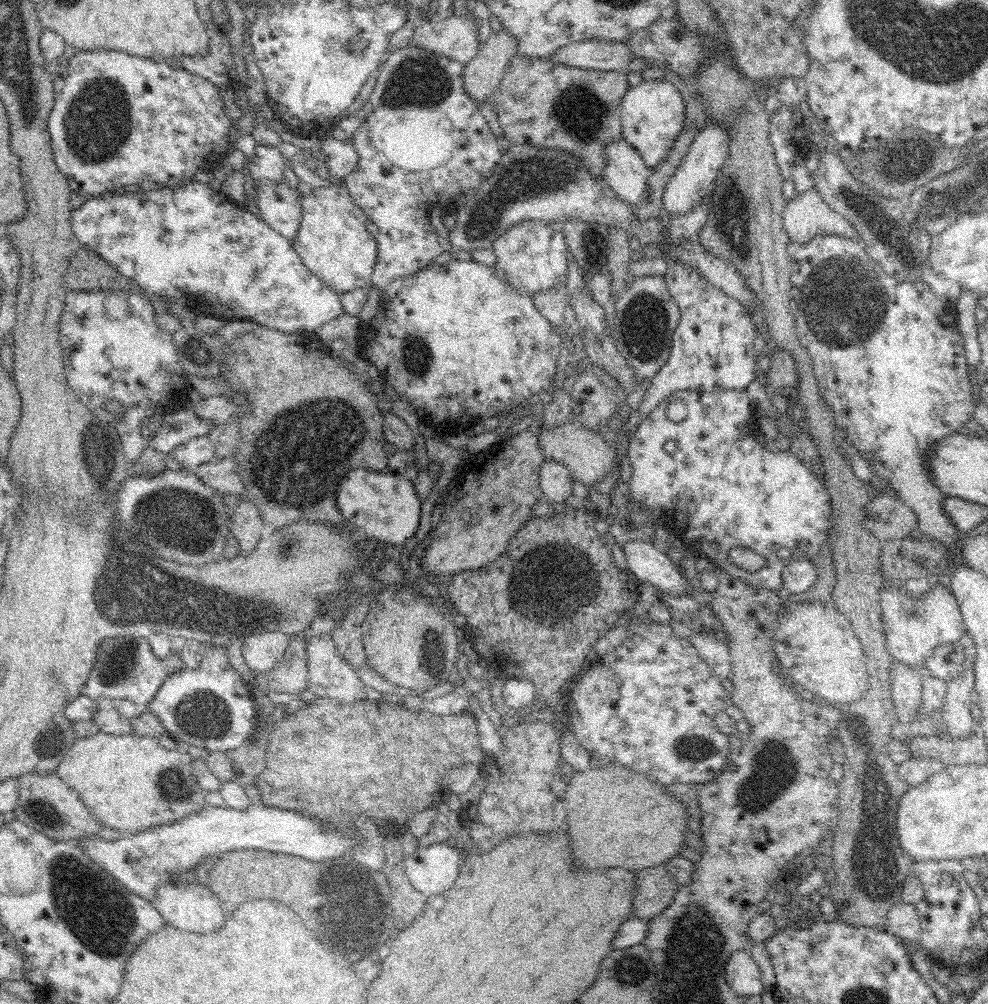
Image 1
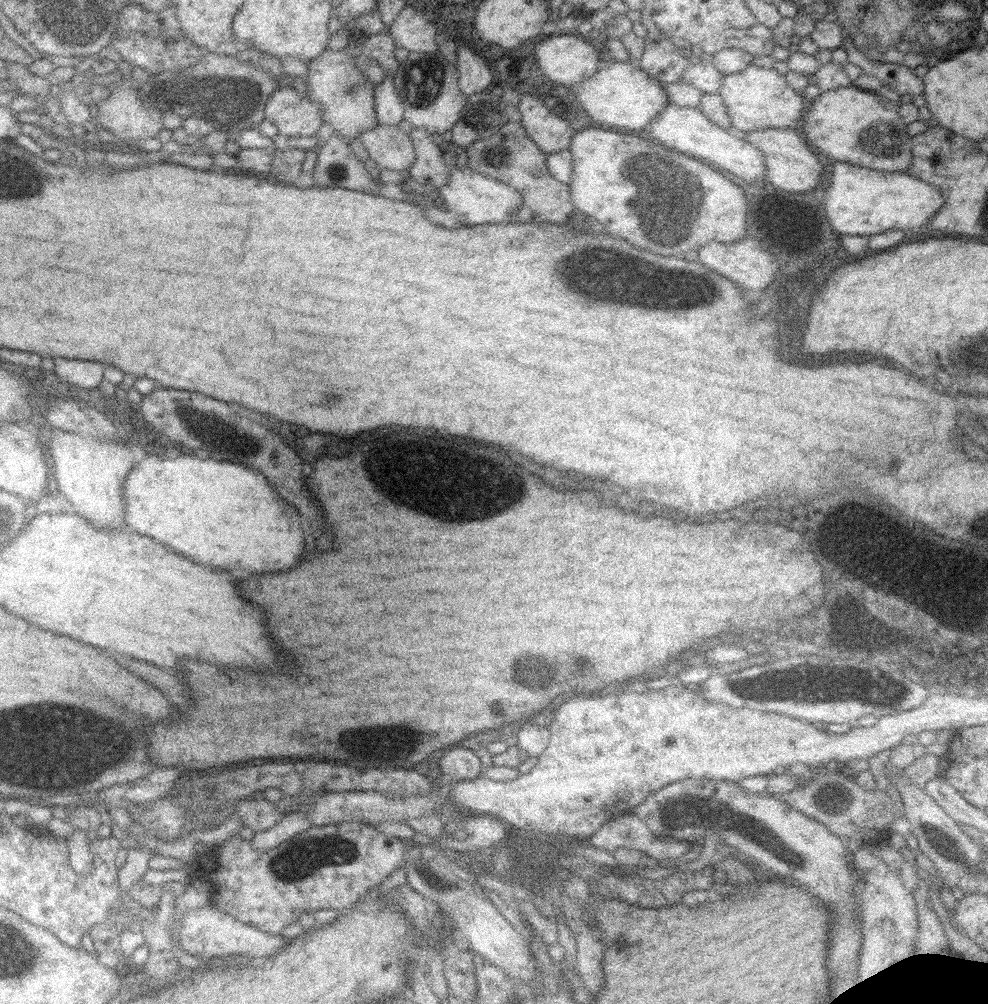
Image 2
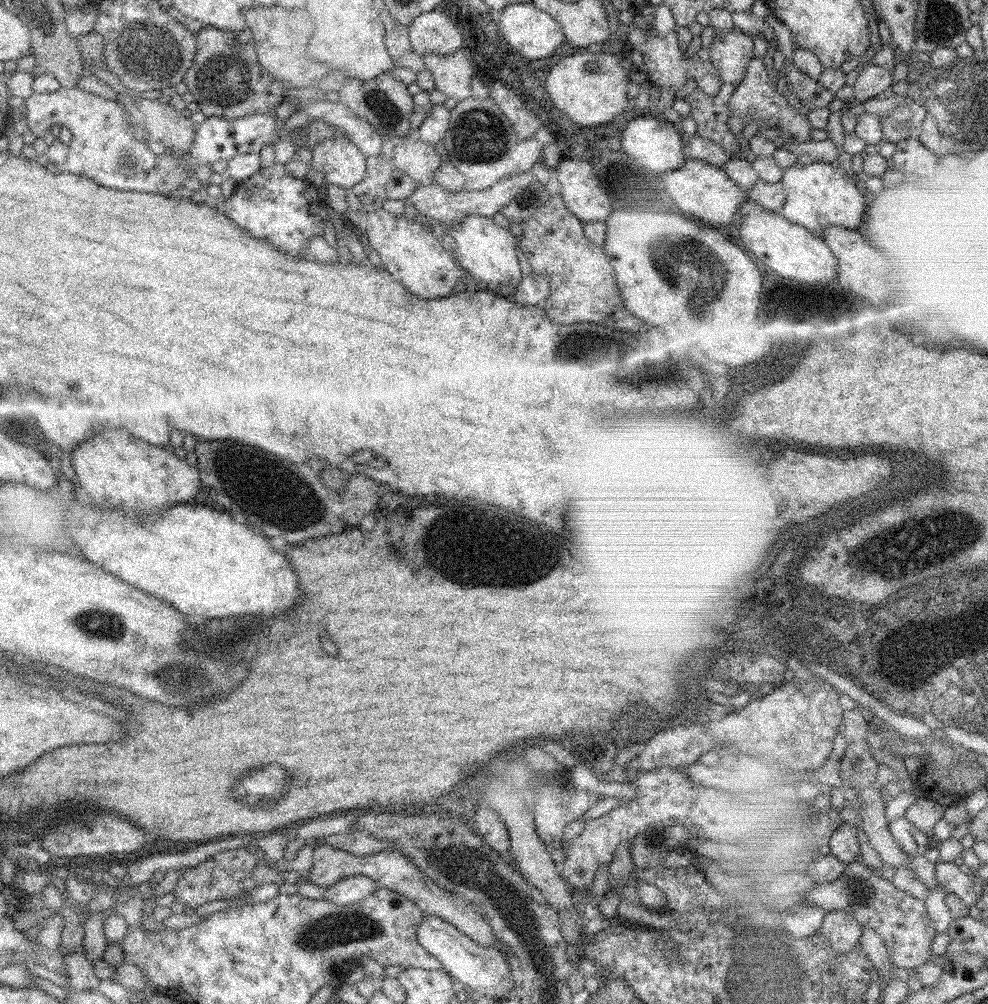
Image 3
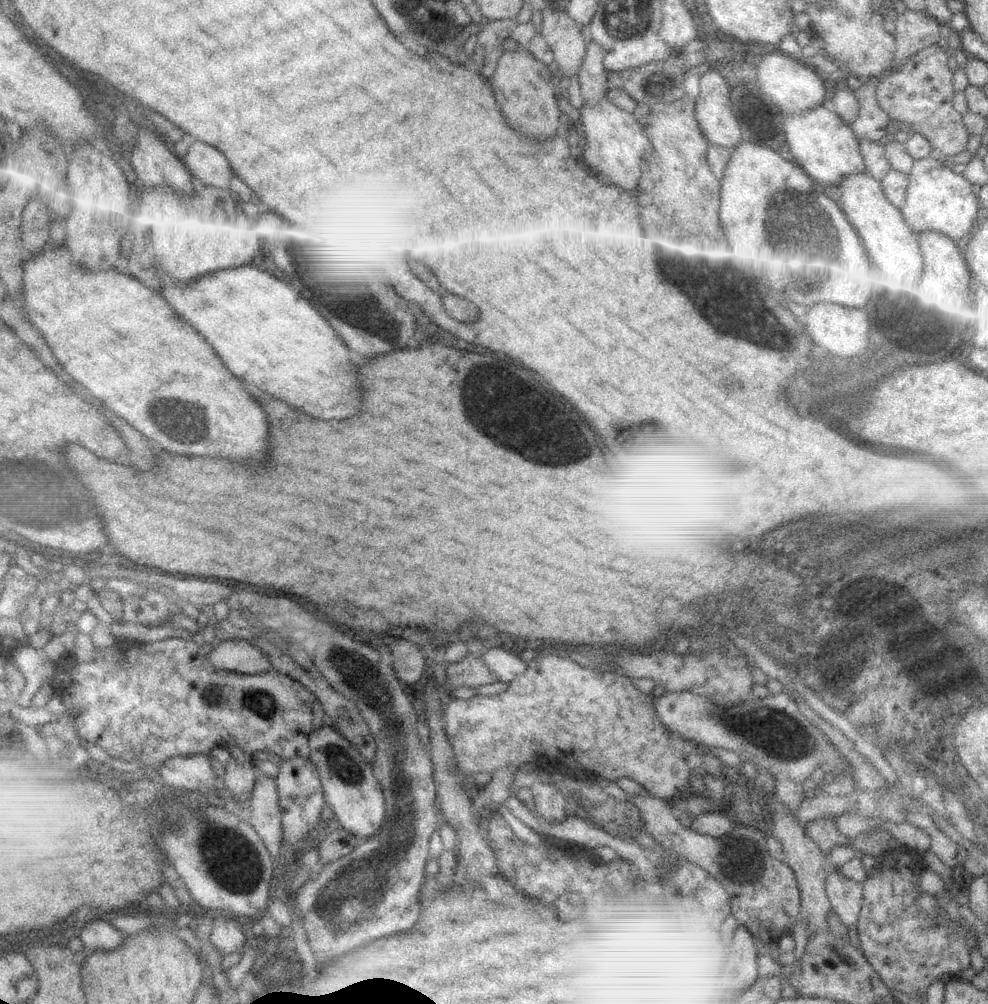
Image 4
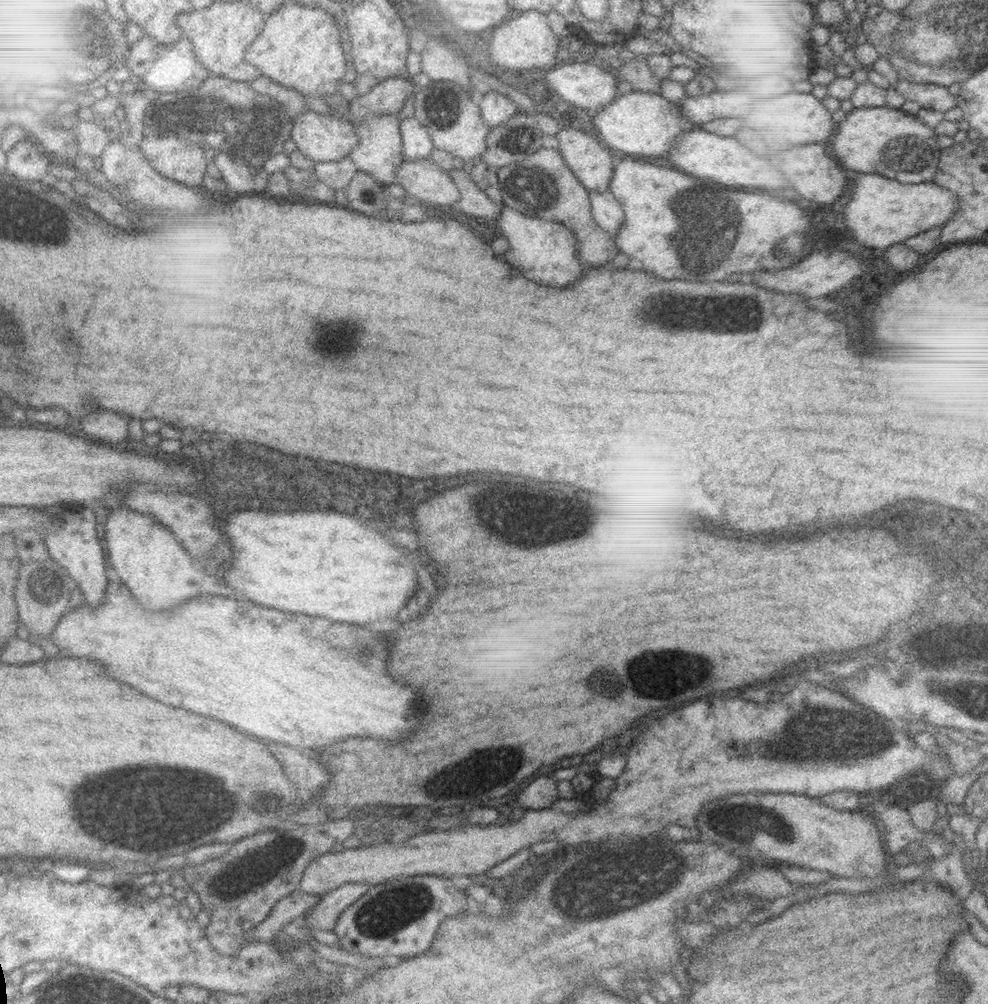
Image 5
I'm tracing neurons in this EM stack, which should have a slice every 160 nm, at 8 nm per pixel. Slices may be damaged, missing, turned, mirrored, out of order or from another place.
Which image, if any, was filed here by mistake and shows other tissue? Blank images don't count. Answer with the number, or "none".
1

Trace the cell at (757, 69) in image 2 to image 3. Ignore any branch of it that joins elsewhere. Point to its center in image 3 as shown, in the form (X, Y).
(821, 195)

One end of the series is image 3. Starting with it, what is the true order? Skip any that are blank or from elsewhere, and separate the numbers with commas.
3, 4, 2, 5

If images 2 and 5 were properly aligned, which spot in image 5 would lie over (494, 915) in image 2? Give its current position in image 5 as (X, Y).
(568, 950)

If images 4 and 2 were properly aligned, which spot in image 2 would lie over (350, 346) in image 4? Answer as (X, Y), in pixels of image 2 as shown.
(250, 486)

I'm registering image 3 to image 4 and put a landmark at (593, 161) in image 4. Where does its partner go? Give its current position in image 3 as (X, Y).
(494, 285)

